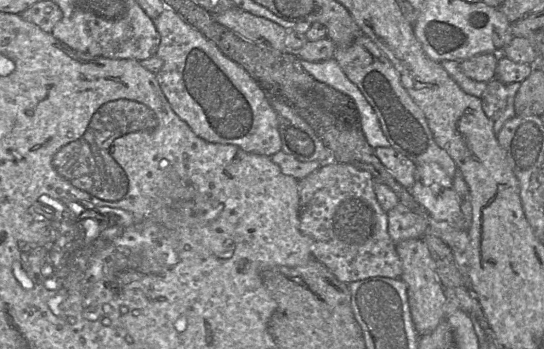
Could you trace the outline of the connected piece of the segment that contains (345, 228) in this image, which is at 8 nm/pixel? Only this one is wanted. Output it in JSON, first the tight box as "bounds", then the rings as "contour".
{"bounds":[299,162,401,282],"contour":[[[329,162],[304,179],[299,180],[299,220],[300,230],[308,238],[313,258],[325,265],[341,282],[373,277],[400,278],[401,261],[395,243],[388,233],[388,216],[377,201],[374,192],[375,179],[368,171],[340,163]]]}

